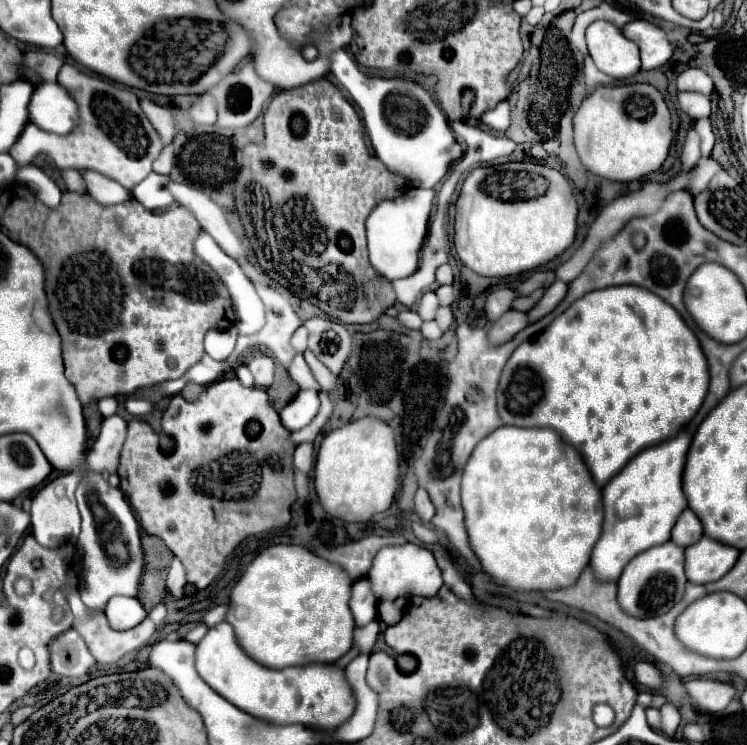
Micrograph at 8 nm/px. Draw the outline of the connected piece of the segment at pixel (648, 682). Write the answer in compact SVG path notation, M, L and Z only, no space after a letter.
M639 661L635 665L635 679L641 685L649 687L649 689L657 689L661 685L661 673L659 673L659 669L653 663L649 663L649 661Z

